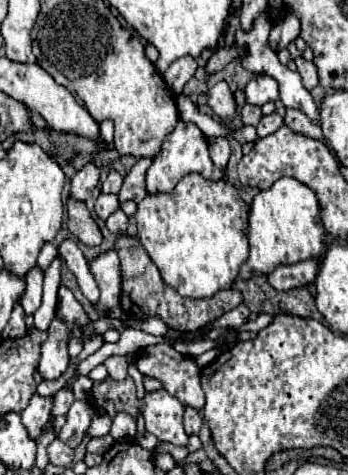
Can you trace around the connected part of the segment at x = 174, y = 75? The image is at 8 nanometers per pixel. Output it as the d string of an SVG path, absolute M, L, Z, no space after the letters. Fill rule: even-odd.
M211 49L211 51L203 53L203 57L201 57L199 61L195 61L193 57L183 57L183 59L179 59L179 61L173 61L171 67L167 69L167 73L163 75L169 91L171 91L173 95L179 95L179 93L183 91L185 83L193 77L195 69L197 69L199 65L203 65L203 63L207 61L207 57L211 57L211 53L215 53L215 51Z

